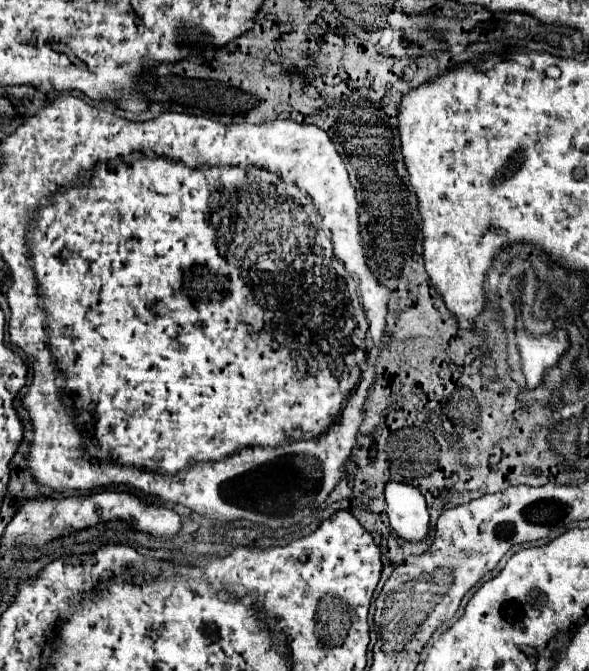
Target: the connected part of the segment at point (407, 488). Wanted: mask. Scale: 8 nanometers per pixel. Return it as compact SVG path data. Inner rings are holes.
M386 482L386 514L400 538L422 540L428 534L428 508L418 488L406 482Z

